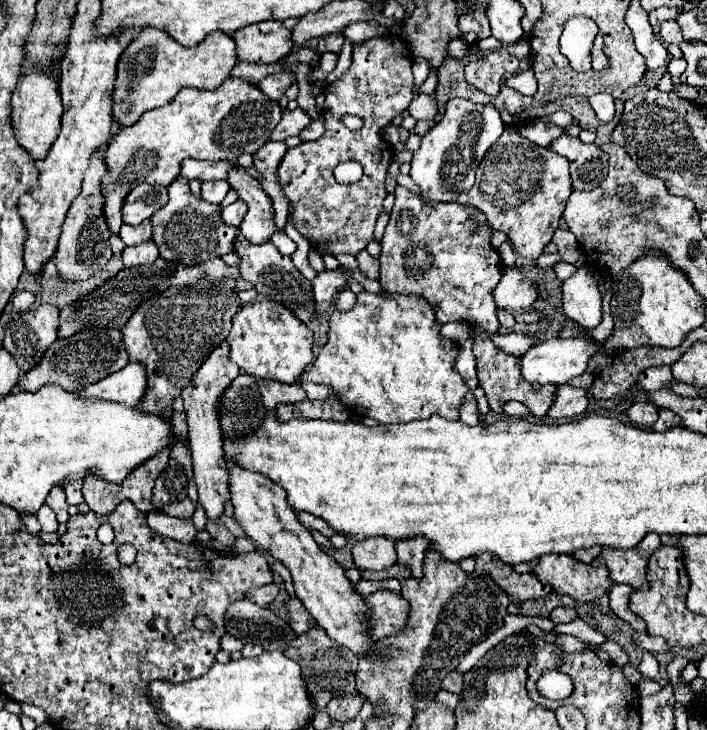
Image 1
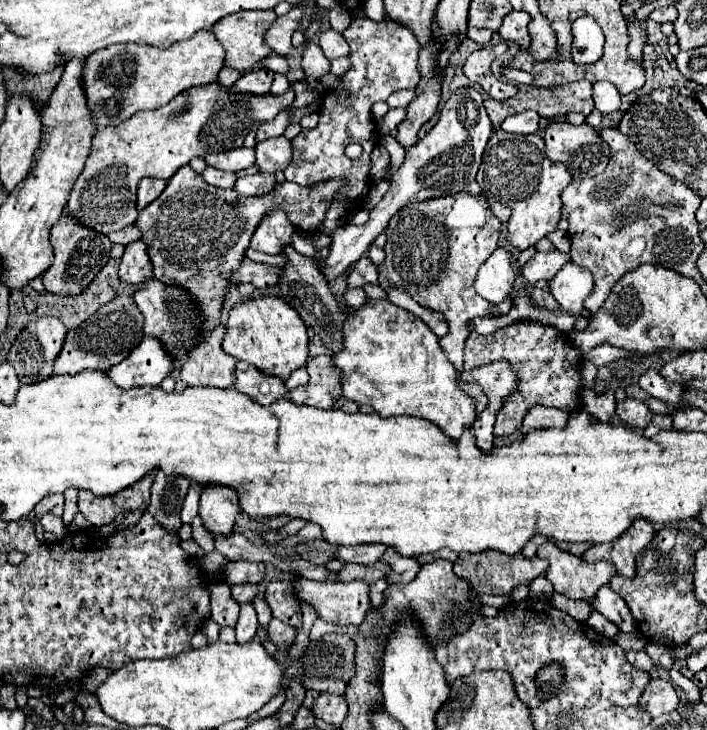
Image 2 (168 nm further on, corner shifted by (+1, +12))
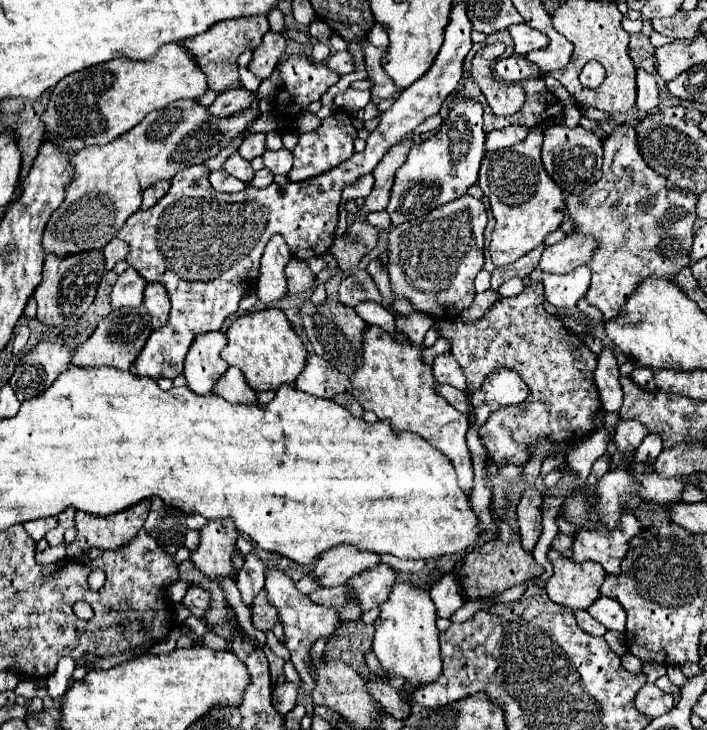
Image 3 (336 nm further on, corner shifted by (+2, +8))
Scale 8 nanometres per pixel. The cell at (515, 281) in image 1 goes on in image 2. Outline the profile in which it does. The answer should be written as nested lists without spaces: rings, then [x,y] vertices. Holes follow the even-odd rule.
[[[560,250],[550,252],[536,252],[524,266],[522,278],[526,284],[536,284],[538,280],[550,280],[564,264],[570,262],[570,254],[564,254]]]

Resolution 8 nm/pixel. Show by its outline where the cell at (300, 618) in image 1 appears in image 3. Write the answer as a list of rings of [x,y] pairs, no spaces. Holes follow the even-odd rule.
[[[261,590],[255,600],[253,600],[253,616],[251,616],[253,624],[257,630],[271,630],[277,622],[279,622],[279,616],[275,612],[275,608],[269,604],[267,600],[267,590]]]

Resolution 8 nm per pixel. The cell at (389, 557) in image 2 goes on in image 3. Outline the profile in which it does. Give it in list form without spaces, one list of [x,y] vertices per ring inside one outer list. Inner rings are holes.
[[[379,562],[377,566],[353,576],[353,580],[347,582],[347,586],[357,590],[355,596],[359,596],[361,610],[365,612],[383,604],[389,598],[397,578],[399,578],[399,572],[393,566]]]

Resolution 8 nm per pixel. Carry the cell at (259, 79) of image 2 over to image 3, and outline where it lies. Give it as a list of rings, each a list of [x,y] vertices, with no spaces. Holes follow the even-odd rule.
[[[239,86],[239,88],[231,88],[231,90],[221,92],[207,110],[213,116],[231,116],[235,112],[247,110],[255,102],[255,98],[257,98],[255,92]]]

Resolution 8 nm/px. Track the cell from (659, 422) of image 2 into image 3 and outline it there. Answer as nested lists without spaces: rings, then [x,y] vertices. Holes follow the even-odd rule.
[[[651,432],[651,434],[641,442],[641,446],[635,450],[633,458],[635,458],[635,460],[639,460],[639,462],[653,464],[653,462],[657,460],[657,456],[659,456],[659,452],[661,452],[661,450],[663,450],[663,440],[661,440],[661,436]]]

